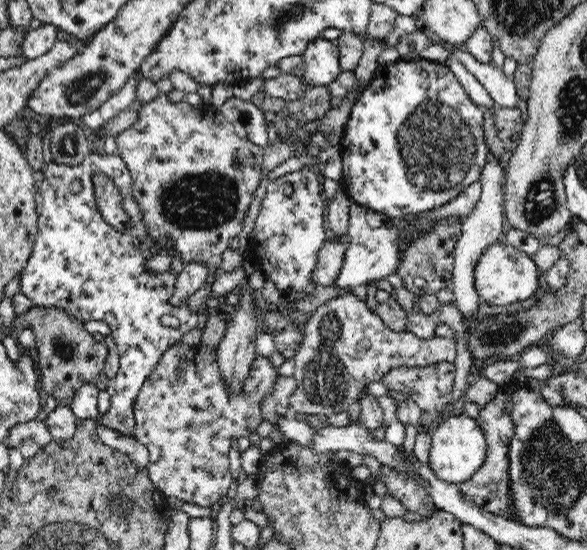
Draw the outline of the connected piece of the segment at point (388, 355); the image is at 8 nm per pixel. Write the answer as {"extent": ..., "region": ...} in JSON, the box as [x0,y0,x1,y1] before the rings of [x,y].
{"extent":[290,292,457,417],"region":[[[352,292],[344,293],[319,306],[306,322],[303,341],[293,358],[296,388],[290,396],[291,411],[292,413],[322,414],[327,417],[337,412],[345,412],[358,399],[369,382],[381,380],[383,374],[387,374],[392,368],[429,367],[443,362],[452,365],[455,352],[457,352],[455,341],[451,336],[421,339],[411,331],[395,332],[383,325],[377,313],[373,315],[369,311],[366,301],[357,299]]]}

